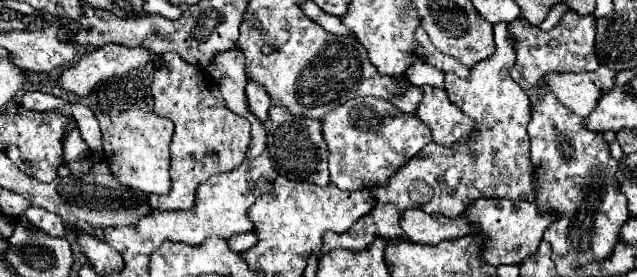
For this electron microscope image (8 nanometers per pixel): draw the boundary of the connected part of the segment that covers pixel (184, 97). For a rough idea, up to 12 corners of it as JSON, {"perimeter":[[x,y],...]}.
{"perimeter":[[166,53],[154,113],[174,123],[172,189],[158,211],[194,207],[208,177],[242,163],[250,123],[204,71]]}

